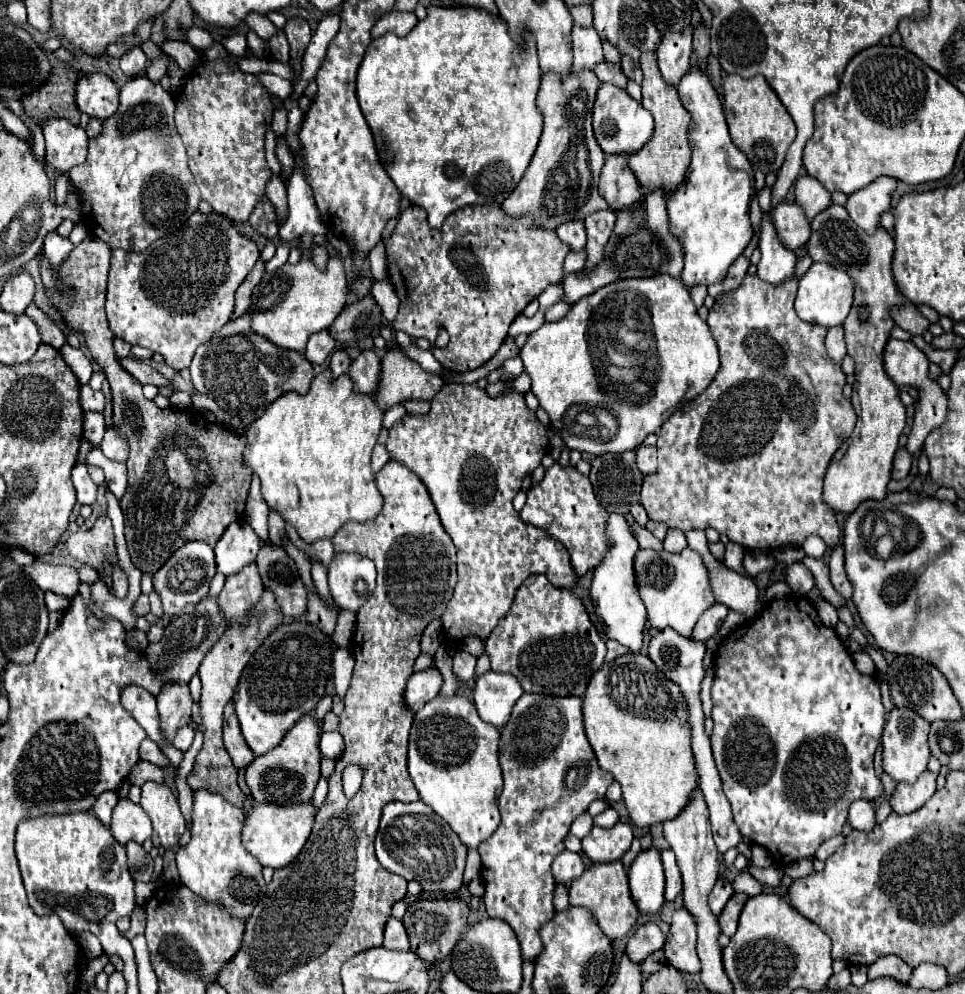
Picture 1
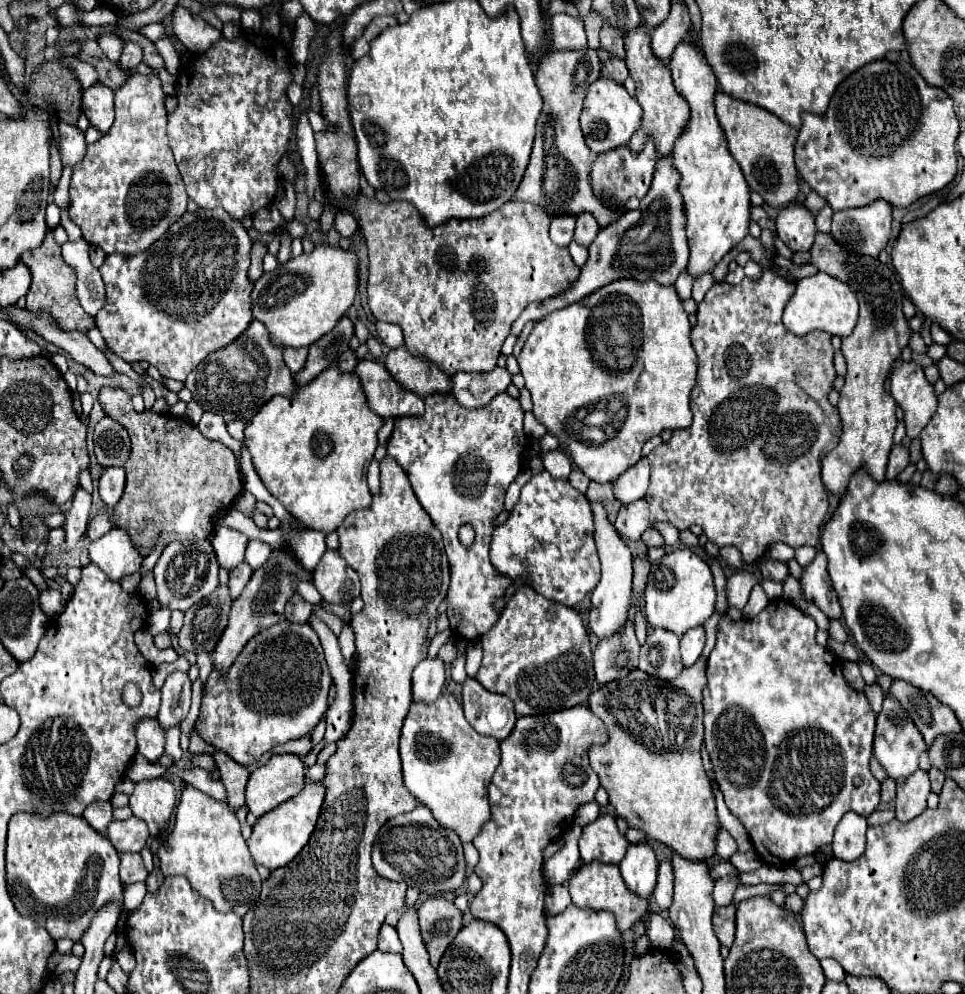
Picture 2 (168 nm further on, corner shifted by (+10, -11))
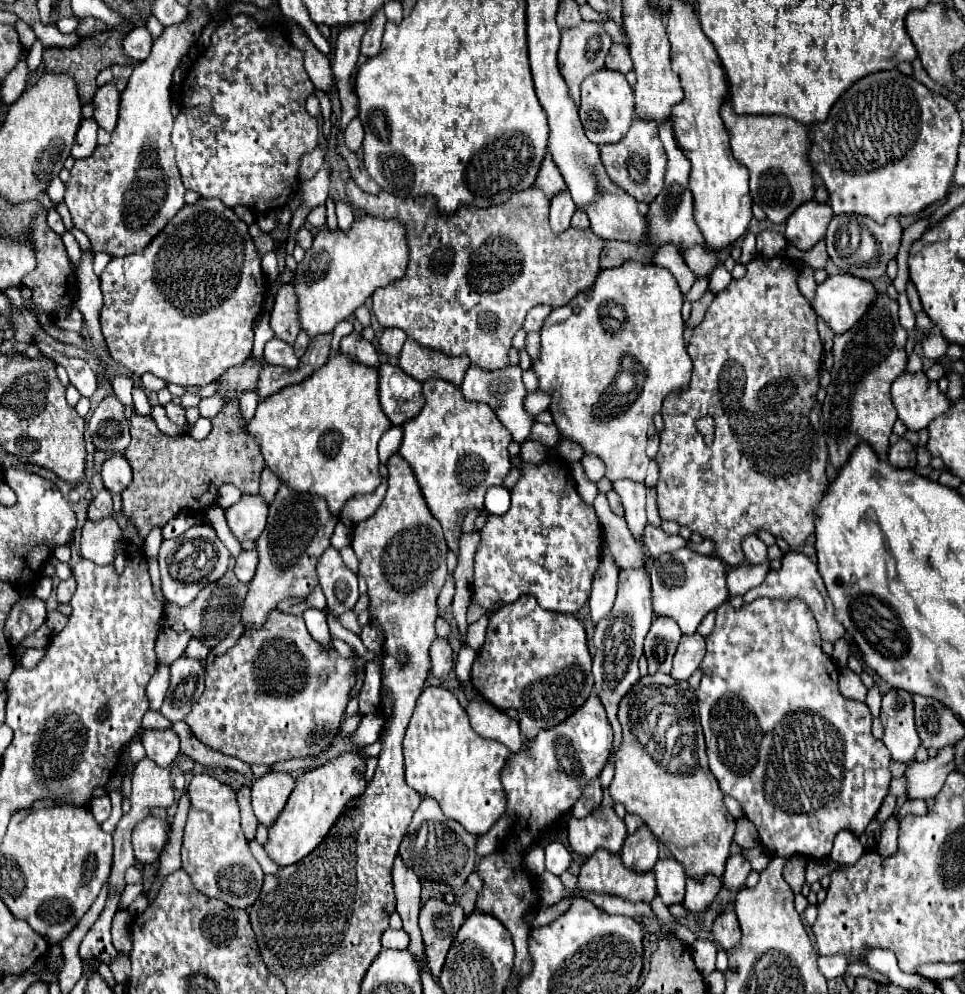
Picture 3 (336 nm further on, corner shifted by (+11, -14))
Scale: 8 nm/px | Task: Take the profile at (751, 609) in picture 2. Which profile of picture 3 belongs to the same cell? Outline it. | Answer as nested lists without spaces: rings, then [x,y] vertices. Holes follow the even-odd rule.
[[[787,552],[787,554],[783,556],[783,560],[781,560],[781,568],[779,568],[779,570],[769,570],[767,578],[763,580],[763,584],[751,588],[751,590],[743,596],[743,600],[749,604],[749,602],[753,602],[753,600],[757,600],[757,598],[761,598],[761,596],[781,598],[781,600],[783,600],[783,598],[791,598],[791,596],[801,596],[801,598],[811,606],[811,610],[813,610],[813,614],[815,614],[815,620],[817,620],[817,624],[819,624],[819,632],[821,632],[821,638],[823,638],[823,640],[827,640],[827,642],[837,642],[839,638],[845,636],[845,628],[843,628],[841,622],[837,622],[837,618],[835,618],[833,602],[831,602],[831,598],[829,598],[827,592],[825,592],[823,580],[821,580],[821,576],[819,576],[819,572],[817,572],[817,564],[811,562],[811,560],[809,560],[805,554],[801,554],[801,552]]]

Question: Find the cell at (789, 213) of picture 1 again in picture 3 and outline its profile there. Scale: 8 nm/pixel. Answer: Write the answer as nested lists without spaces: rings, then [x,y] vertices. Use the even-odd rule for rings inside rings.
[[[809,200],[795,210],[787,220],[787,240],[793,242],[799,250],[811,250],[819,240],[825,238],[825,230],[833,218],[829,204],[819,204]]]

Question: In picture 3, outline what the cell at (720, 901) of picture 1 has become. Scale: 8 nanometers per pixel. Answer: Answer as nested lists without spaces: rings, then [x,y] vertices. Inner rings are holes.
[[[733,852],[727,860],[725,876],[723,876],[723,886],[725,888],[741,888],[745,884],[745,878],[751,872],[751,864],[747,864],[745,856],[741,852]]]

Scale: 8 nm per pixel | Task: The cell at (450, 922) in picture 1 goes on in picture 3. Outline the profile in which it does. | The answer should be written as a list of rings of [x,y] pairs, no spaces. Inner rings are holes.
[[[429,898],[421,906],[419,928],[423,934],[429,970],[435,978],[439,978],[441,974],[447,950],[455,940],[455,934],[463,924],[463,920],[465,914],[459,904],[447,904],[441,898]]]

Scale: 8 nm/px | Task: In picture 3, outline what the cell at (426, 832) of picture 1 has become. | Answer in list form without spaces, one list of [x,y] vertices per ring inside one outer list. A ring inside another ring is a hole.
[[[425,798],[411,820],[411,826],[399,846],[399,852],[403,854],[403,858],[407,858],[407,866],[411,866],[415,874],[419,874],[419,878],[445,882],[451,888],[459,888],[465,884],[467,876],[477,866],[477,840],[477,834],[469,834],[459,822],[445,818],[439,802]]]

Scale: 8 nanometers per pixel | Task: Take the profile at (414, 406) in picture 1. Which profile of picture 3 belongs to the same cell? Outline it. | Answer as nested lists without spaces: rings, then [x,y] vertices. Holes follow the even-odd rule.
[[[381,364],[379,376],[381,408],[393,426],[403,426],[415,418],[425,404],[423,392],[419,394],[419,382],[393,364]]]

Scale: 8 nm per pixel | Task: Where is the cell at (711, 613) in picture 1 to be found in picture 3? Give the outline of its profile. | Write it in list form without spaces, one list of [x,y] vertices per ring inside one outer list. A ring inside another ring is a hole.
[[[695,632],[691,636],[683,636],[673,658],[671,676],[675,680],[687,680],[699,668],[703,654],[705,654],[705,638],[701,634]]]

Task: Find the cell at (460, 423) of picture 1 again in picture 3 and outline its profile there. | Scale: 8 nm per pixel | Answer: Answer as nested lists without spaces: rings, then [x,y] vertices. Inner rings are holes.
[[[431,378],[423,382],[423,394],[423,410],[403,426],[405,436],[399,454],[411,464],[429,510],[443,526],[449,550],[457,552],[465,514],[471,508],[483,506],[485,492],[491,486],[501,486],[509,474],[507,446],[511,434],[503,430],[503,424],[487,404],[465,400],[461,388],[447,380]]]

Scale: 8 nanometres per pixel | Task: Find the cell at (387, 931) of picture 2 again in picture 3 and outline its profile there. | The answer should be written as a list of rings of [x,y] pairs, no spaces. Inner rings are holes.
[[[387,928],[387,930],[383,932],[381,944],[383,944],[383,948],[397,948],[397,950],[403,950],[403,948],[409,946],[409,936],[407,936],[405,930]]]

